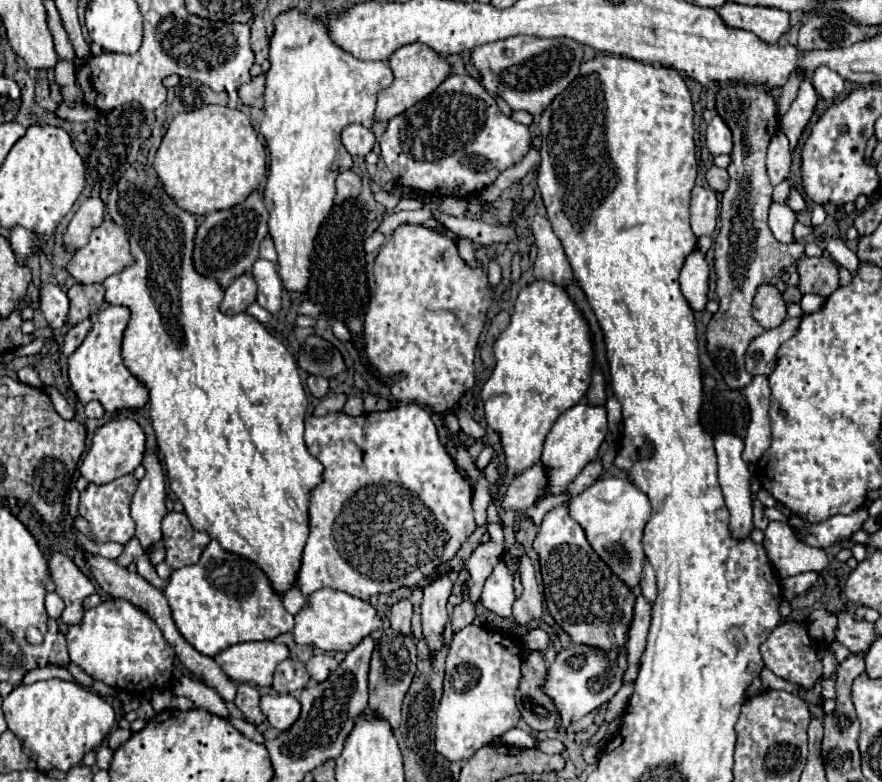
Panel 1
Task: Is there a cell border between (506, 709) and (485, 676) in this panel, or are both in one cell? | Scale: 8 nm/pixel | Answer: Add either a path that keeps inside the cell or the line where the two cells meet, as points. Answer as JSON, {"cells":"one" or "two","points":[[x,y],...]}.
{"cells":"one","points":[[492,697]]}

